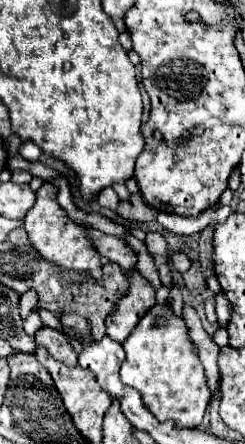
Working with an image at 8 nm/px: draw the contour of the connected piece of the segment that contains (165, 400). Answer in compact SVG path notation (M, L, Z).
M154 304L124 342L126 360L120 368L124 384L142 394L144 406L160 420L174 420L178 428L198 428L210 404L212 392L204 376L196 344L188 336L182 316L172 312L172 304Z

